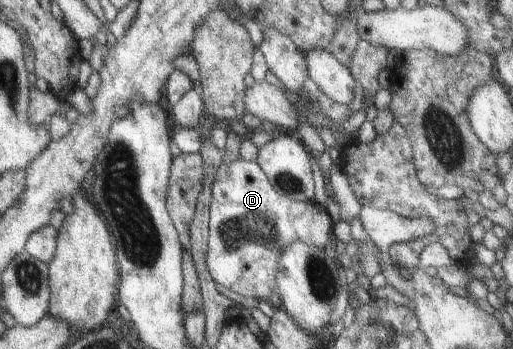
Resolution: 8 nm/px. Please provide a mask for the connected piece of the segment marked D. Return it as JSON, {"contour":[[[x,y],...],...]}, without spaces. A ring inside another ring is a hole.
{"contour":[[[240,157],[229,164],[222,164],[214,176],[211,190],[206,267],[215,284],[222,285],[245,298],[267,300],[270,293],[275,292],[276,264],[284,245],[300,240],[305,244],[325,248],[328,234],[335,224],[326,209],[317,202],[292,201],[291,198],[277,194],[256,161],[246,161]]]}

